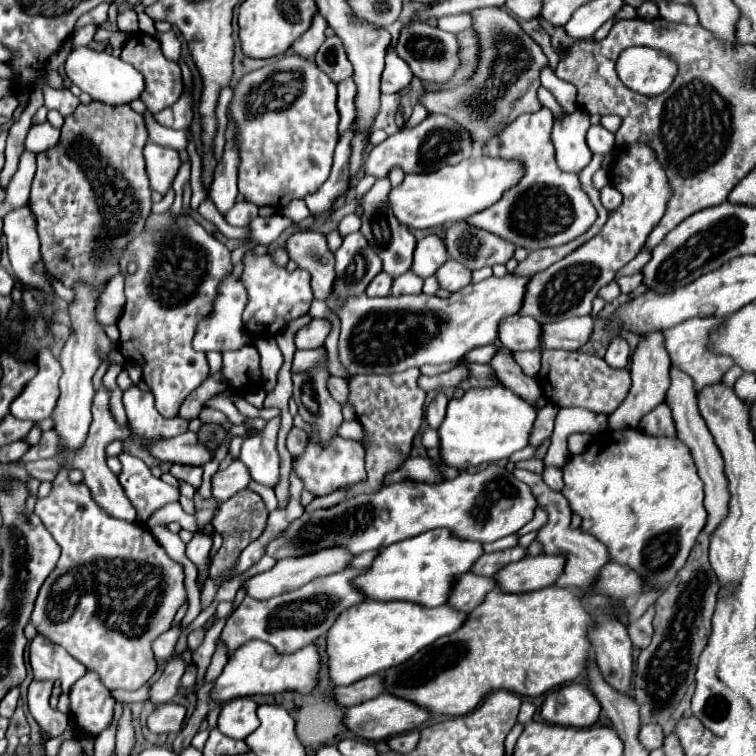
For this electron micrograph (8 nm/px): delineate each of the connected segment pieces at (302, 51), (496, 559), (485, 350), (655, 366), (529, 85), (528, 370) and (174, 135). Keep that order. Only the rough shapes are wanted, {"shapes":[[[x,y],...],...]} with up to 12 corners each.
{"shapes":[[[317,13],[309,31],[291,45],[295,55],[313,59],[325,41],[327,23]],[[527,547],[487,553],[473,573],[497,575],[505,565],[527,557]],[[495,345],[477,347],[461,361],[489,363],[495,355]],[[663,331],[645,333],[629,357],[633,385],[609,429],[637,427],[663,403],[669,353]],[[503,7],[469,15],[479,61],[427,91],[481,149],[541,109],[541,47]],[[539,351],[513,353],[525,375],[537,377]],[[145,111],[145,127],[153,143],[177,151],[187,147],[185,131],[159,125]]]}

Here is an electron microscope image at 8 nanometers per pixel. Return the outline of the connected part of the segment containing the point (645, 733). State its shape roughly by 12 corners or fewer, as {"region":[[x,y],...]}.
{"region":[[643,725],[639,743],[651,751],[663,745],[659,725]]}

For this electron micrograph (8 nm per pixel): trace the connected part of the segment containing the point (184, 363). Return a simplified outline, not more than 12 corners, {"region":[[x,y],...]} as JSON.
{"region":[[193,217],[129,243],[121,353],[165,417],[207,377],[191,341],[231,273]]}

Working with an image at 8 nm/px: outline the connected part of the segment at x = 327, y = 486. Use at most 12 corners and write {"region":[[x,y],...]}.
{"region":[[309,443],[293,467],[325,495],[367,475],[363,445]]}

